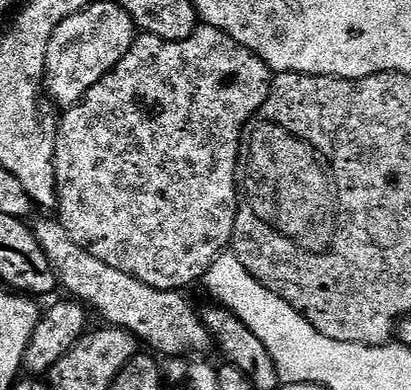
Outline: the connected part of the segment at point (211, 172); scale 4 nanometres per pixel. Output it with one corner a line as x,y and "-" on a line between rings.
199,26
192,36
182,41
166,41
159,39
157,35
141,34
123,62
105,79
98,81
98,85
88,91
88,96
82,102
63,112
64,124
60,127
60,135
58,134
58,143
62,148
62,186
58,191
59,222
78,241
78,245
82,245
82,249
98,257
98,261
106,261
106,265
114,265
114,269
122,269
122,273
130,273
130,277
138,277
138,281
154,289
183,292
188,289
184,287
191,283
199,284
217,259
229,250
236,234
236,206
239,203
241,206
242,203
236,170
239,167
241,170
242,167
242,140
260,106
268,100
273,78
274,73
262,61
262,57
246,49
246,45
238,45
234,37
222,33
216,27

